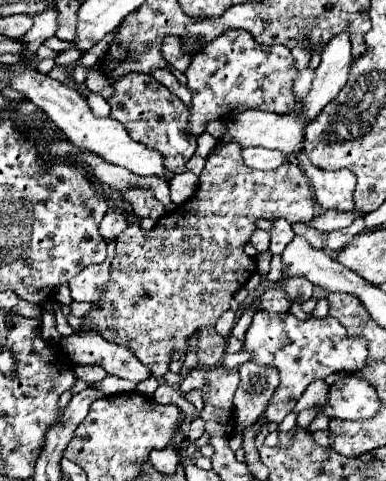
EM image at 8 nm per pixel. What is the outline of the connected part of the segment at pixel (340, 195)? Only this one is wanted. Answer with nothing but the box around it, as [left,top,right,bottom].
[297,153,355,211]

